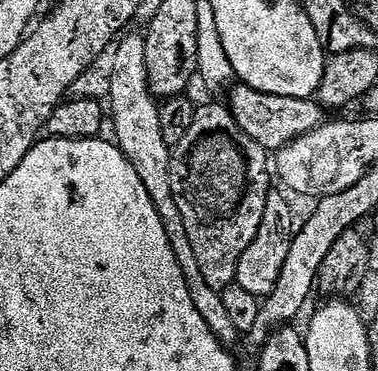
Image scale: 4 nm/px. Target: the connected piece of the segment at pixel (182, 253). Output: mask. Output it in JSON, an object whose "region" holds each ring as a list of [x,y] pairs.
{"region":[[[126,32],[117,39],[110,58],[110,106],[108,102],[108,114],[114,117],[114,134],[116,145],[122,155],[136,168],[136,176],[144,180],[144,188],[148,188],[148,196],[152,196],[152,204],[156,212],[160,212],[160,220],[164,224],[164,232],[168,232],[168,240],[172,244],[172,252],[176,252],[176,260],[186,277],[186,287],[192,296],[192,304],[196,304],[196,312],[207,320],[225,320],[228,316],[224,308],[224,300],[219,291],[208,288],[204,280],[204,272],[200,272],[200,264],[196,264],[196,252],[192,252],[192,244],[188,240],[188,232],[184,232],[184,220],[180,216],[180,208],[176,208],[176,200],[170,183],[170,159],[172,157],[172,146],[164,140],[164,132],[160,128],[160,116],[158,115],[159,103],[150,92],[150,81],[148,80],[148,68],[146,59],[143,57],[146,52],[146,39],[141,33],[130,34]]]}

